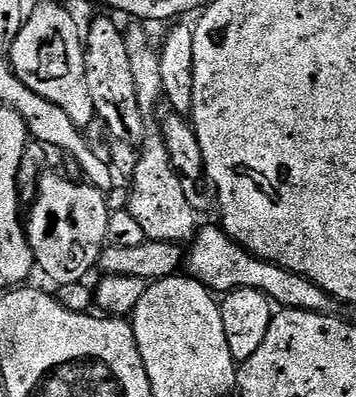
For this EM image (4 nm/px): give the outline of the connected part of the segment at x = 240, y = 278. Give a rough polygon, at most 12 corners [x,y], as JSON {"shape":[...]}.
{"shape":[[203,226],[187,272],[213,294],[256,289],[280,309],[329,315],[336,298]]}

